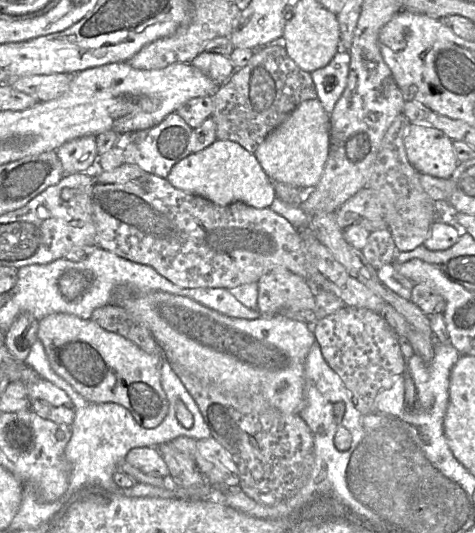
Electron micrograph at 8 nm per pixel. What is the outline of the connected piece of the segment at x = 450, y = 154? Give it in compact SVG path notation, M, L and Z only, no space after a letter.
M411 123L404 135L404 147L410 164L433 177L450 179L459 163L453 140L431 126Z

